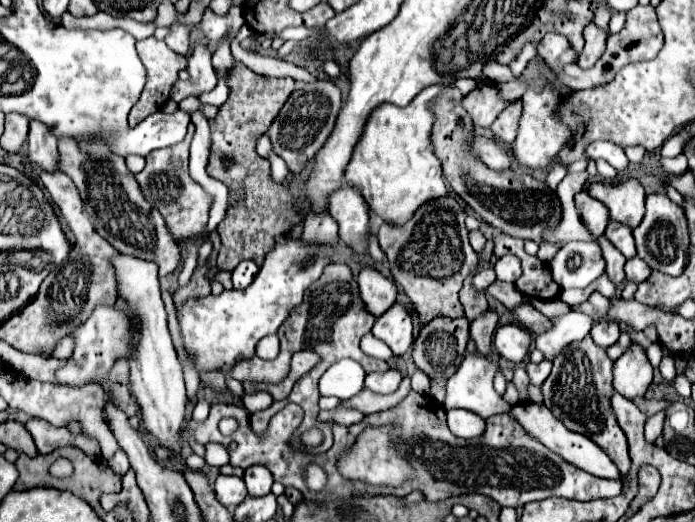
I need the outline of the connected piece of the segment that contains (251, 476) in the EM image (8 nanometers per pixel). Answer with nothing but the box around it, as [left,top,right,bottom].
[243,466,273,496]

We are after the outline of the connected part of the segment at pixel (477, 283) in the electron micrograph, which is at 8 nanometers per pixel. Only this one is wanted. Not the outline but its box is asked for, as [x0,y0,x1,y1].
[473,264,495,292]

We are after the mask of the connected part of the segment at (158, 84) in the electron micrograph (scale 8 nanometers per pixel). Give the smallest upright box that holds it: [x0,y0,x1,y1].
[129,36,187,126]

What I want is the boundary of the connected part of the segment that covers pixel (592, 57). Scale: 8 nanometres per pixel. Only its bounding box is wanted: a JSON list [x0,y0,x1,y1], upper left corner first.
[577,22,607,70]

